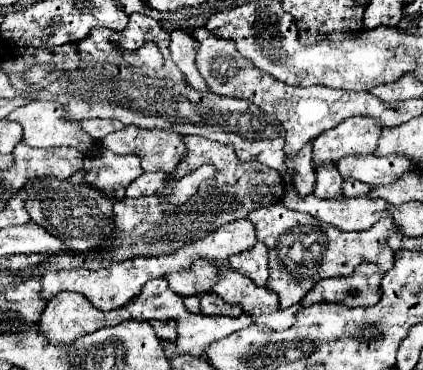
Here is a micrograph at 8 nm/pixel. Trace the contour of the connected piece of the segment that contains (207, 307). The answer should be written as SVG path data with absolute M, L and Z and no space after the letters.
M215 293L201 295L201 311L203 311L203 315L227 315L227 317L239 317L241 315L239 303L235 303L235 305L225 303Z

